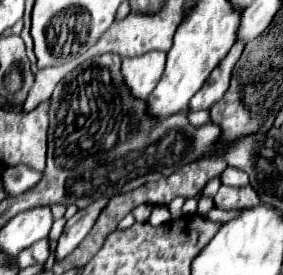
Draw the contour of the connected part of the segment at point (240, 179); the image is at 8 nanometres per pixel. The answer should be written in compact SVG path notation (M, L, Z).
M227 168L227 170L221 174L221 182L223 182L225 186L247 186L247 184L249 184L249 178L247 178L247 174L243 174L243 170Z

